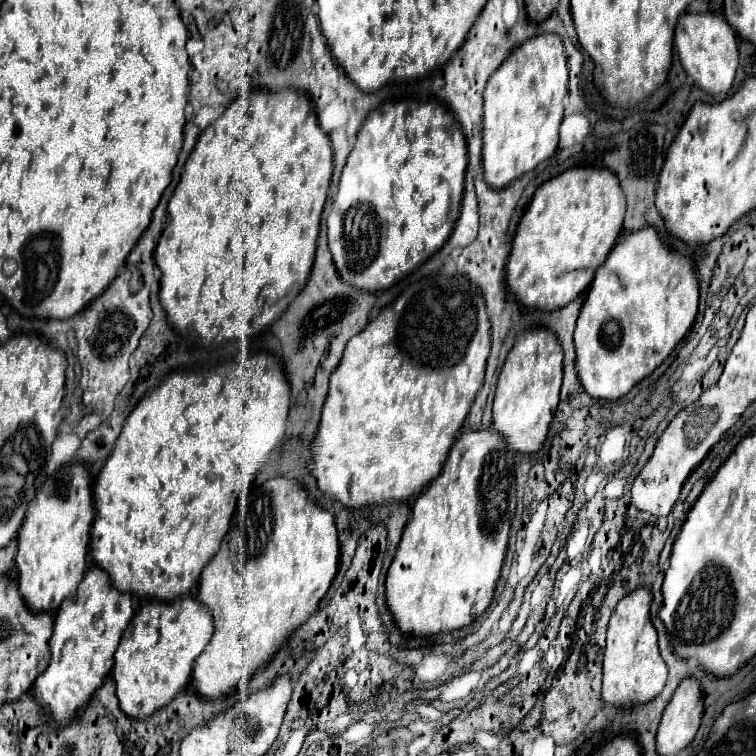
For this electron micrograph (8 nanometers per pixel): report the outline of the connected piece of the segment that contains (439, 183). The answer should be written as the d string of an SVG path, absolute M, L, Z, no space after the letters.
M415 101L381 103L357 135L327 217L329 249L341 279L361 291L385 291L439 251L459 217L465 167L465 137L449 109Z

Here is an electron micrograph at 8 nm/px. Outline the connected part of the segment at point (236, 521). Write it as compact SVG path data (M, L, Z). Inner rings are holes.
M277 477L265 481L247 495L241 509L235 511L229 533L221 543L219 553L201 573L199 601L213 615L213 637L193 667L195 689L203 699L219 699L233 687L251 679L281 647L281 643L301 627L319 607L339 567L339 541L335 517L315 503L293 479Z

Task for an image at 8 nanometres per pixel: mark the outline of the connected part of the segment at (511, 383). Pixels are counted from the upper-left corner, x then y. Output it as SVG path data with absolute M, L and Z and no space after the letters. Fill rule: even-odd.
M529 329L517 337L517 341L515 341L511 353L507 355L507 361L499 373L497 391L495 391L495 399L493 399L493 427L495 427L495 431L499 431L505 437L507 445L513 451L535 453L545 445L549 425L551 425L553 415L559 405L561 377L563 377L563 349L551 331Z

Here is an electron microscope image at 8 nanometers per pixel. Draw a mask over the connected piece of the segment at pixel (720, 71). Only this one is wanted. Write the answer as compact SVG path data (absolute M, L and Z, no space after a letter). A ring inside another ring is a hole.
M713 13L681 15L675 27L675 49L679 53L685 73L693 77L699 89L707 91L709 95L721 95L731 89L739 65L739 51L737 51L737 37L721 15Z

